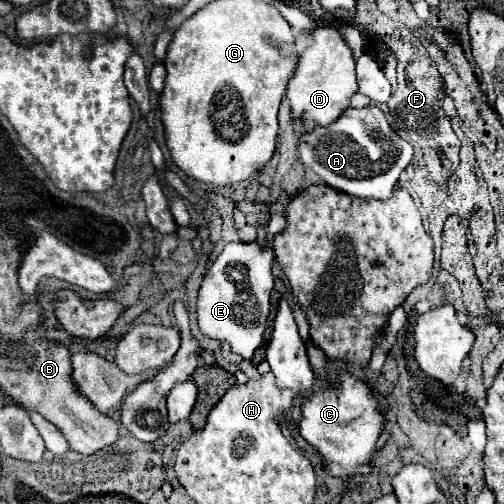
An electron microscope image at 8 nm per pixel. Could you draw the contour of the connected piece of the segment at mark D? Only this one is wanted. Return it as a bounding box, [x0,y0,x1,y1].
[286,28,358,128]

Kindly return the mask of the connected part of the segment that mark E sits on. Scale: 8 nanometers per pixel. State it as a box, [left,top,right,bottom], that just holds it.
[196,240,274,358]

